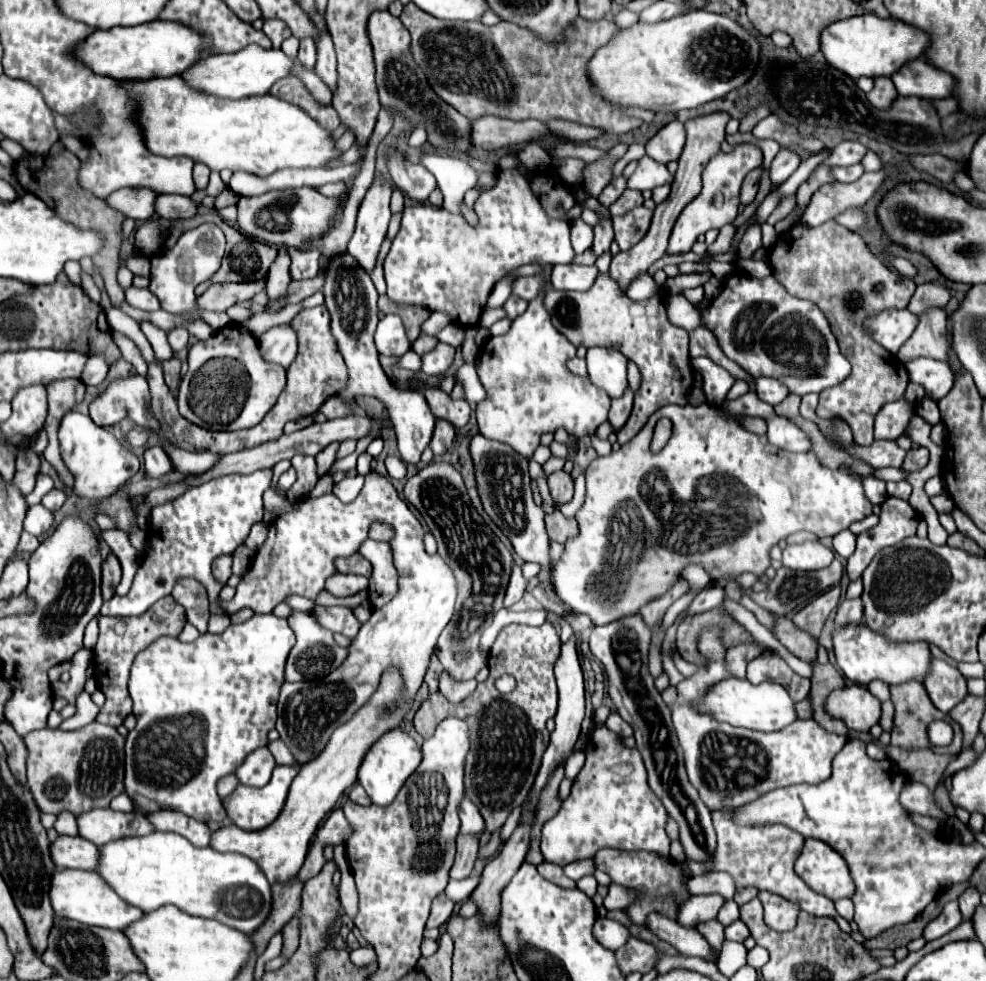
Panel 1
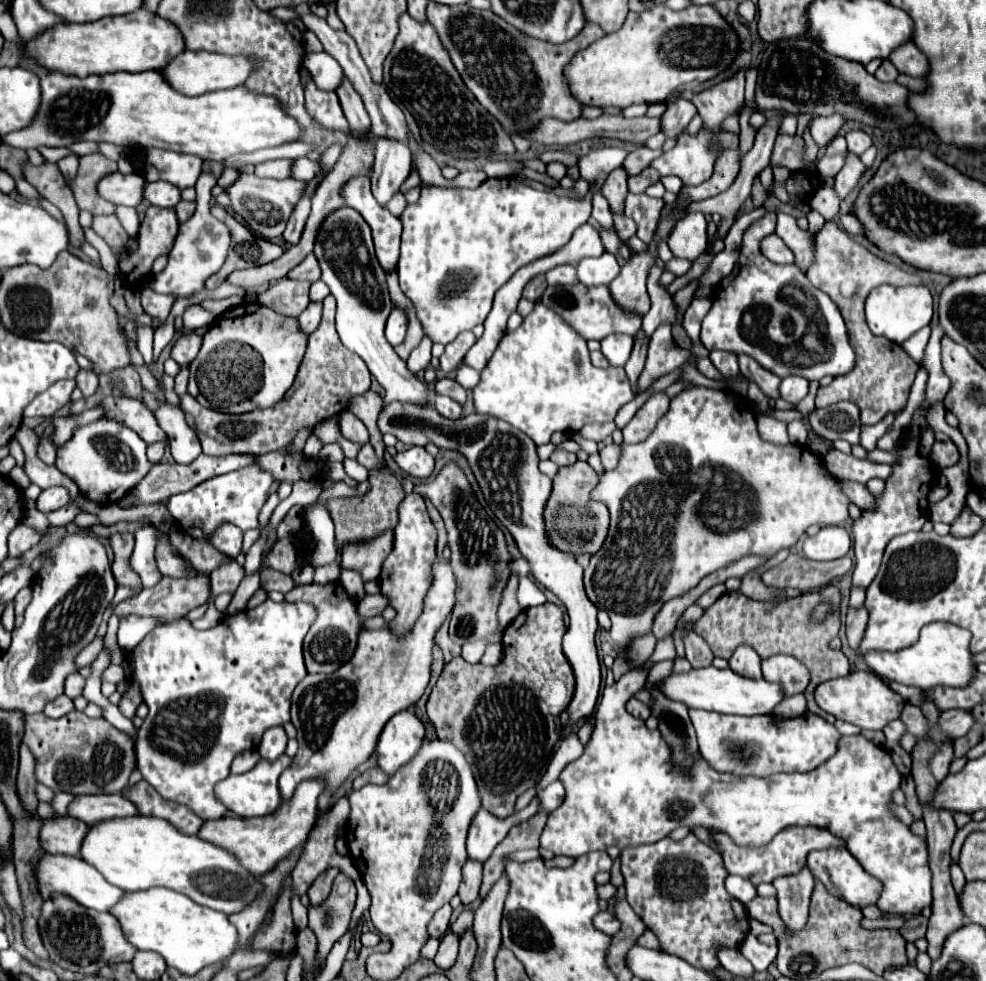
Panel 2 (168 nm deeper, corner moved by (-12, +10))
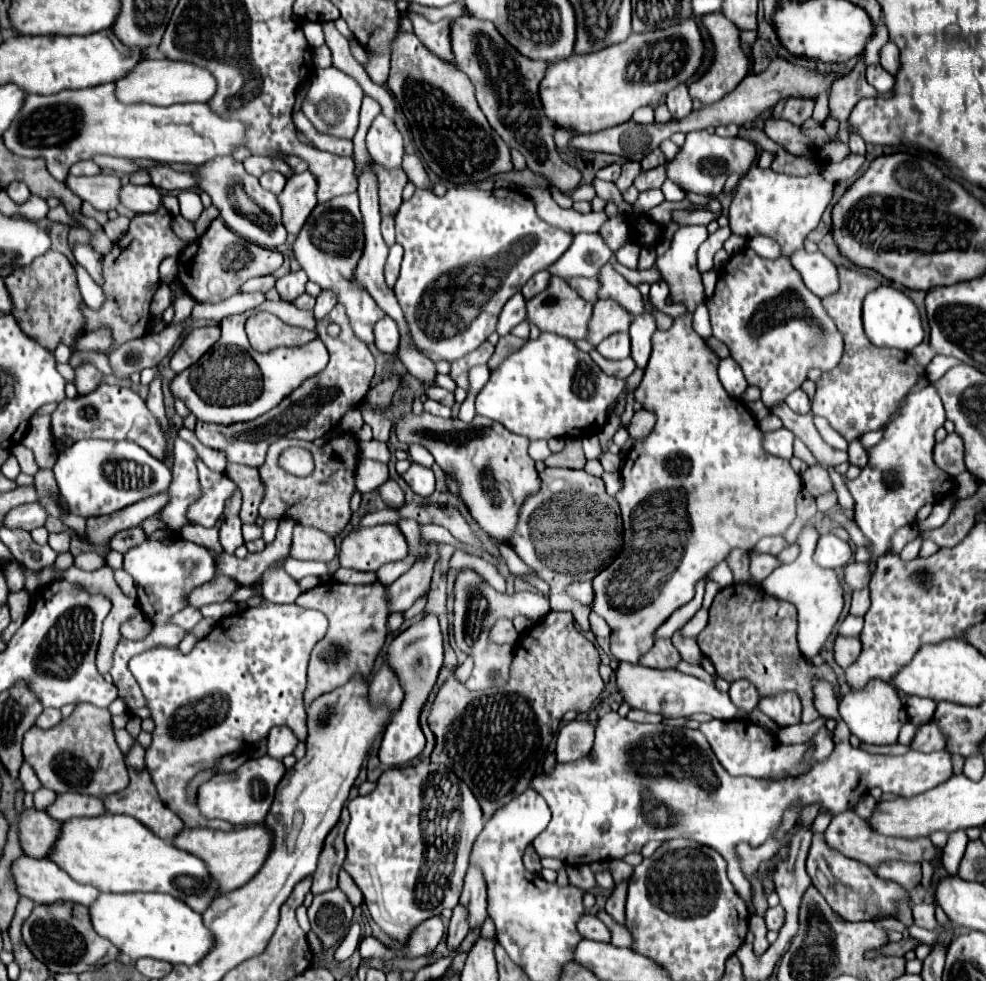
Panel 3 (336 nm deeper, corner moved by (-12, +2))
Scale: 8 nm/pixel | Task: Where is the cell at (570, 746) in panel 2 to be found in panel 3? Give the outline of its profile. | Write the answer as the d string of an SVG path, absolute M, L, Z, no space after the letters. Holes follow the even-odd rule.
M573 720L559 730L557 736L557 760L569 762L589 754L593 746L593 724L589 720Z

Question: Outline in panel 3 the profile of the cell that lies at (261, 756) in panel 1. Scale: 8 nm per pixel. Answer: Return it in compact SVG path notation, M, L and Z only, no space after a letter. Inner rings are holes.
M275 726L271 728L269 732L269 738L267 738L267 754L271 758L285 758L289 754L293 754L295 746L297 746L297 736L291 732L291 728L287 726Z

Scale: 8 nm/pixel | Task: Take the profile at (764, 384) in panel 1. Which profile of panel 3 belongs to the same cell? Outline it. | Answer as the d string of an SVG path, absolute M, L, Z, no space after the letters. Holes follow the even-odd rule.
M795 390L793 394L789 394L785 402L795 414L809 414L811 412L811 402L803 390Z

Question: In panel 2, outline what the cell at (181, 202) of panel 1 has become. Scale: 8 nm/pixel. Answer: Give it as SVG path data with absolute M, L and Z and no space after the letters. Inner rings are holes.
M147 182L145 200L159 208L175 208L181 202L181 190L169 182Z

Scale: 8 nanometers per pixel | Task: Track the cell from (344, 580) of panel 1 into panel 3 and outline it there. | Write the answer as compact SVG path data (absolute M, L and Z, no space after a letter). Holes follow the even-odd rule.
M377 524L345 536L339 548L339 562L343 568L375 572L381 564L405 558L407 552L407 540L397 524Z

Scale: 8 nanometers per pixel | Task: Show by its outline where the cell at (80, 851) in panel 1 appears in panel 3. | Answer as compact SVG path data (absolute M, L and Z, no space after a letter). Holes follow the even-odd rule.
M25 808L19 816L19 842L23 854L31 858L45 858L57 840L61 822L37 808Z

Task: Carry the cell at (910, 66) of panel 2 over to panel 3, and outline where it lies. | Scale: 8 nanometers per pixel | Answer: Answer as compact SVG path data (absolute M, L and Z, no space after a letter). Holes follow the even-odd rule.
M887 42L881 50L879 50L879 64L889 72L897 72L897 64L899 64L899 52L897 46L893 42Z

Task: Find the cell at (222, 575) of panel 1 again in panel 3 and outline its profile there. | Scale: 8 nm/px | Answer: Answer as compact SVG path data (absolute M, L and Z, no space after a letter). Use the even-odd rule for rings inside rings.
M235 490L225 502L225 520L223 520L221 532L219 532L221 546L227 554L233 554L235 548L239 548L243 544L239 510L241 510L241 490Z

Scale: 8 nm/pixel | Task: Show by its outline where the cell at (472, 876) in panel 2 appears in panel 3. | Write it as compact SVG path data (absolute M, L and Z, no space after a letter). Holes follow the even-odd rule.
M455 906L451 922L449 922L449 930L447 930L447 948L449 948L449 952L457 952L463 938L467 936L467 932L469 932L469 924L465 920L465 908Z

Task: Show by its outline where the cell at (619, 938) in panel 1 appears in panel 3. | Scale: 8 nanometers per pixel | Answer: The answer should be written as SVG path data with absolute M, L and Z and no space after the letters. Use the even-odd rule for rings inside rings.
M583 914L577 922L577 932L583 936L583 938L589 938L589 940L597 940L597 942L609 942L611 940L611 934L607 930L607 926L597 918L597 916L591 916L591 914Z

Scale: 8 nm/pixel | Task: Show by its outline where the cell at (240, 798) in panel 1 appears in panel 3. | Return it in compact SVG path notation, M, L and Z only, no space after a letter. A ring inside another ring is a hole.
M271 756L251 758L235 772L219 772L211 780L203 782L197 790L197 808L207 820L219 818L235 826L261 824L271 808L275 788L283 778L283 774L285 774L285 766L281 760L275 760Z

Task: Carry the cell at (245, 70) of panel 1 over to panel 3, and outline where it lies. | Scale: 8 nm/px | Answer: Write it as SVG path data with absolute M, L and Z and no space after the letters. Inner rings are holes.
M141 60L131 72L115 82L117 100L123 104L157 104L157 106L171 106L177 102L207 102L215 92L215 80L205 68L197 68L195 64L175 62L175 60Z

